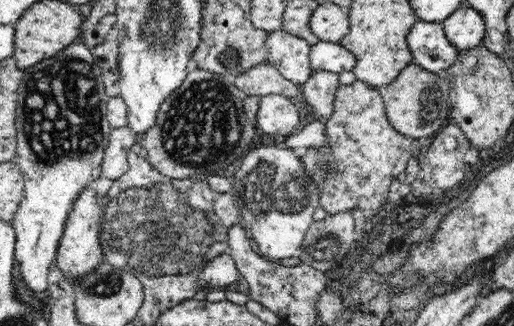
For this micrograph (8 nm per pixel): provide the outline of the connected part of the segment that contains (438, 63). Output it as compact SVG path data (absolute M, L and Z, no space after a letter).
M419 21L409 33L414 64L436 73L454 64L459 51L448 41L442 23Z

